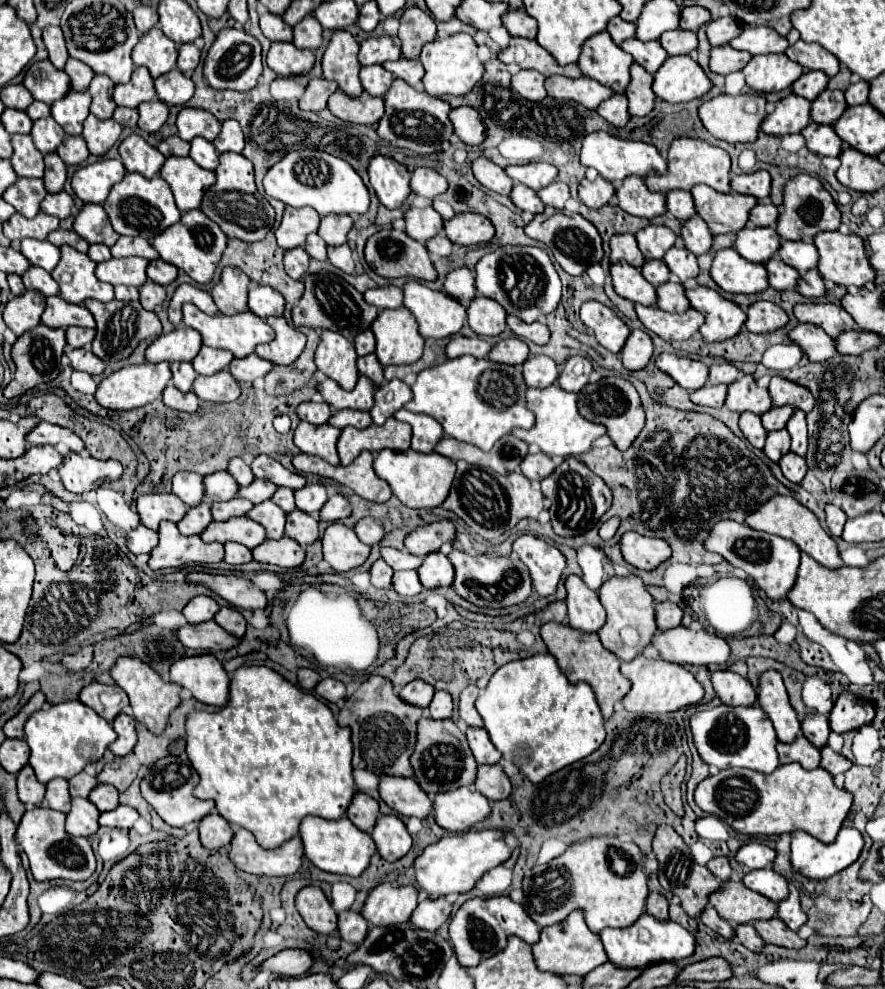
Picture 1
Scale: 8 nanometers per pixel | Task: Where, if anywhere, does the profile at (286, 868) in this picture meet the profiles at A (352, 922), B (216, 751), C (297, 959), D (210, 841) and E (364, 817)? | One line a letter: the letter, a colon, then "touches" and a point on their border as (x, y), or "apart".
A: apart
B: touches (258, 842)
C: apart
D: touches (231, 839)
E: apart

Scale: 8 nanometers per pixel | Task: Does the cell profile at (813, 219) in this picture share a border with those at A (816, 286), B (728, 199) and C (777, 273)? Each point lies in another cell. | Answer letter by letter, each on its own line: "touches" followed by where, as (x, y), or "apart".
A: apart
B: apart
C: apart

